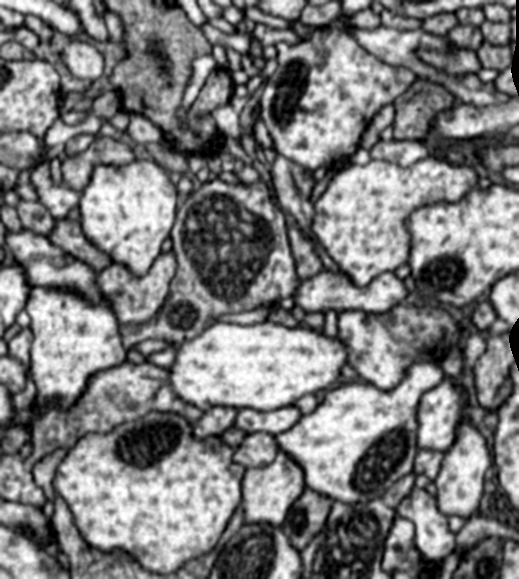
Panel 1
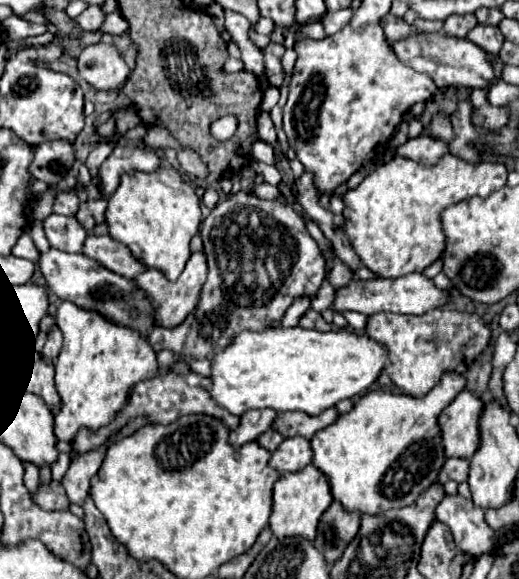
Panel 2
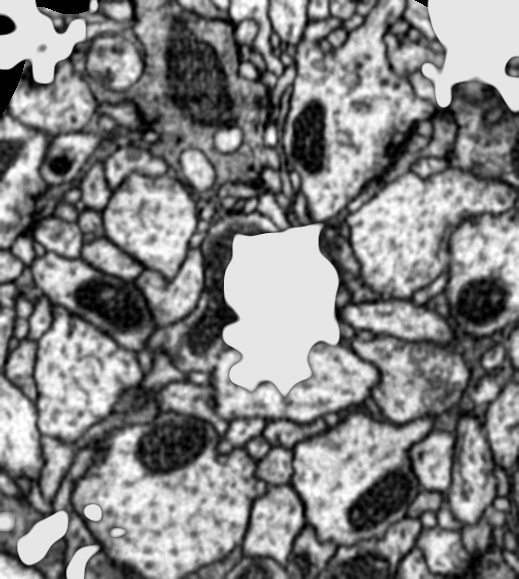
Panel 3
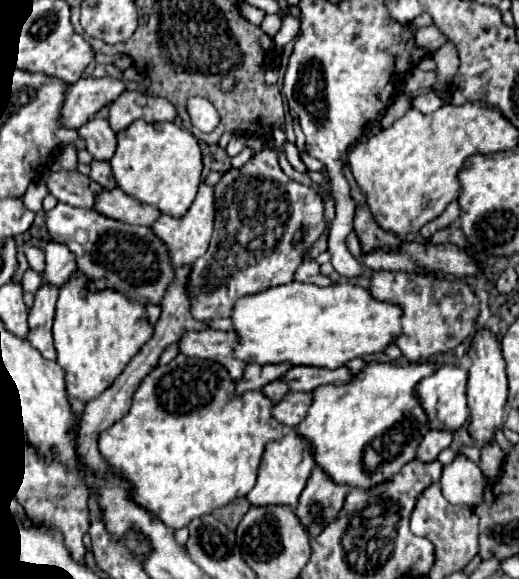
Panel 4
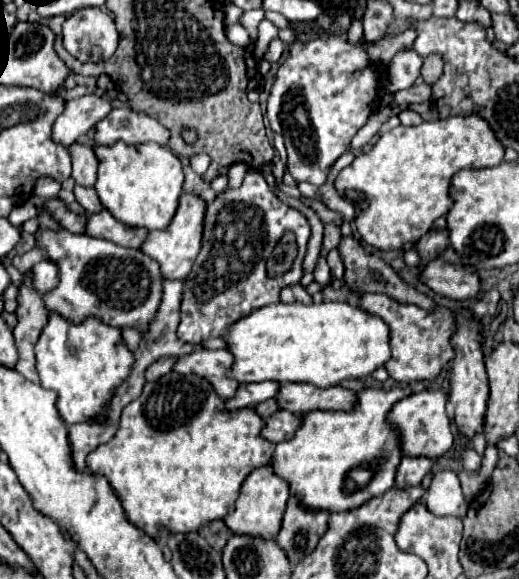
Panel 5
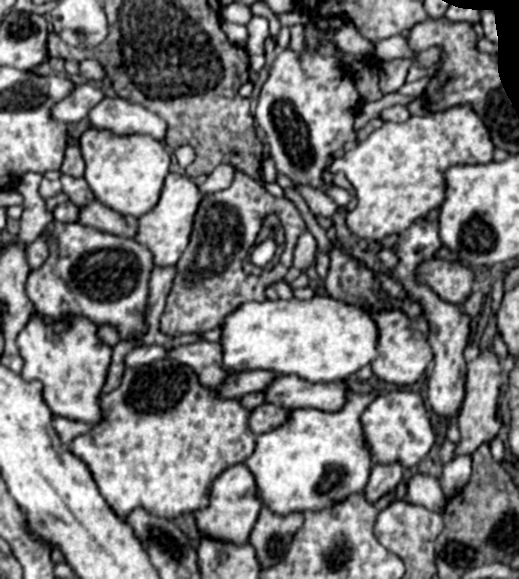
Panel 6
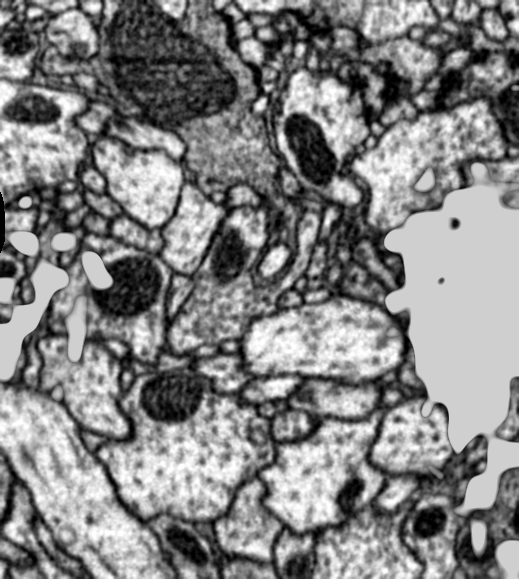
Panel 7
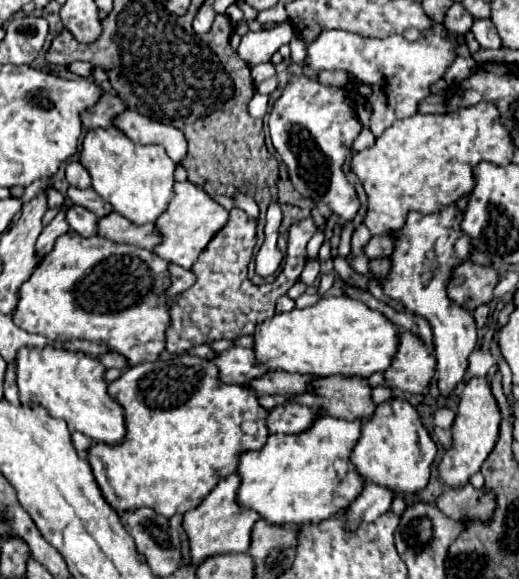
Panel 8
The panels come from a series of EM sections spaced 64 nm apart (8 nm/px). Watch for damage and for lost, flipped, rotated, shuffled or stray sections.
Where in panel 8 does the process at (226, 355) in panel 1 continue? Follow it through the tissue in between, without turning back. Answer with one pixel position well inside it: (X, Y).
(335, 338)

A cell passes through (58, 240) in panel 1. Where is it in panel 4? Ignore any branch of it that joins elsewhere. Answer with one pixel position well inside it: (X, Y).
(116, 204)

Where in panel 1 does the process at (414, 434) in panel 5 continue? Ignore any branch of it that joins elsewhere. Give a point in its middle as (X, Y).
(440, 411)

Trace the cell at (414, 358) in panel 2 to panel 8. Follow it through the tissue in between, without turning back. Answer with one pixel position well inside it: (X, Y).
(413, 371)

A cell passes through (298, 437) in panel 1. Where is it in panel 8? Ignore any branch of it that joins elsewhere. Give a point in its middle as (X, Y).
(298, 479)

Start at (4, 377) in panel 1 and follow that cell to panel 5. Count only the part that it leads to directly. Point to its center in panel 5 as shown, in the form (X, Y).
(32, 315)

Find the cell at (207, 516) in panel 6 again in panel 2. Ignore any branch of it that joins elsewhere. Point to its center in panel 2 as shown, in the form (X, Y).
(299, 498)

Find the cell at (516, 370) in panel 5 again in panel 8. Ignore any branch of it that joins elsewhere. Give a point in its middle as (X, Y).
(475, 432)

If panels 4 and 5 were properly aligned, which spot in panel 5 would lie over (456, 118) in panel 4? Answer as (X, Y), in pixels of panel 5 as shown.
(439, 137)

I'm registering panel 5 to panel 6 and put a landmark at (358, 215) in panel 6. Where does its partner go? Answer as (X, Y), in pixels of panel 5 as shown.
(372, 218)

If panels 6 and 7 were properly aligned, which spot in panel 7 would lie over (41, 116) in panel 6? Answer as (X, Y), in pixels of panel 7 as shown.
(50, 129)

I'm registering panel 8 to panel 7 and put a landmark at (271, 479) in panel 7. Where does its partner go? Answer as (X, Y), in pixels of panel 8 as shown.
(257, 468)

